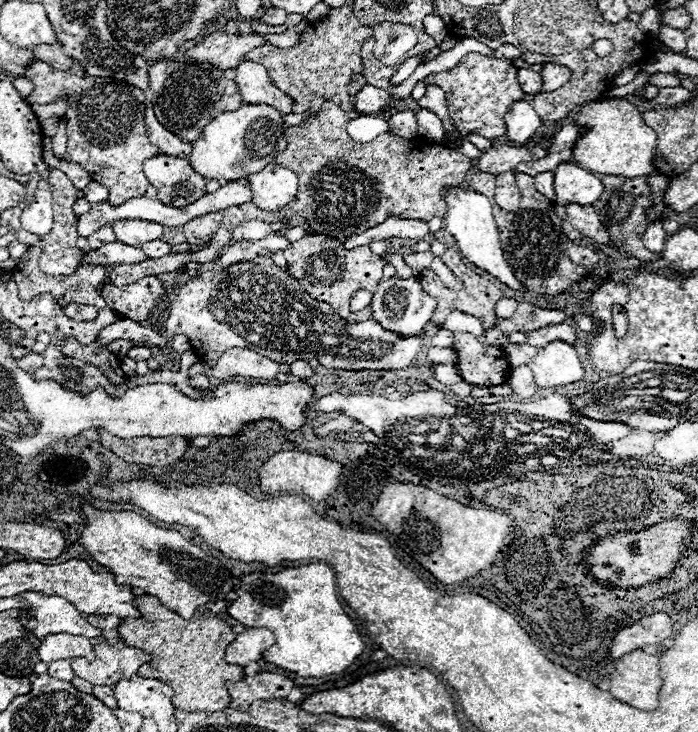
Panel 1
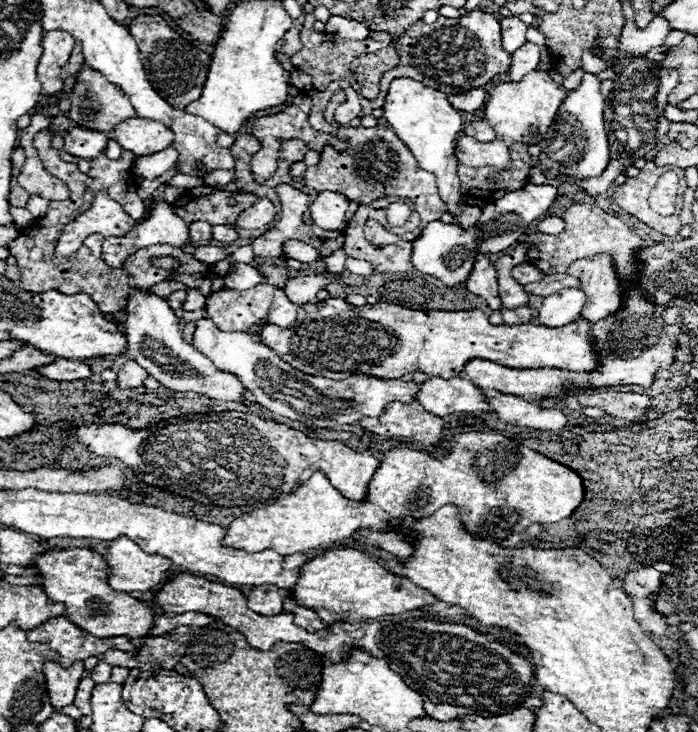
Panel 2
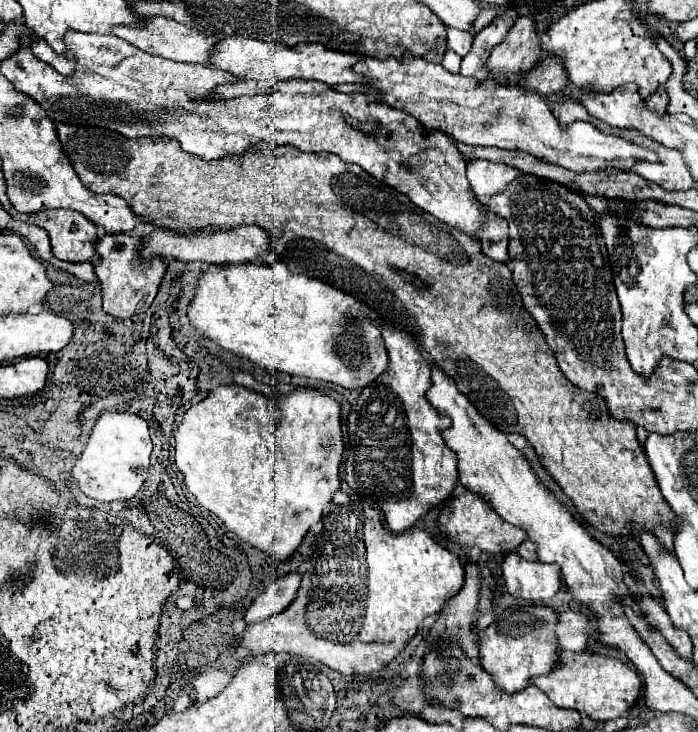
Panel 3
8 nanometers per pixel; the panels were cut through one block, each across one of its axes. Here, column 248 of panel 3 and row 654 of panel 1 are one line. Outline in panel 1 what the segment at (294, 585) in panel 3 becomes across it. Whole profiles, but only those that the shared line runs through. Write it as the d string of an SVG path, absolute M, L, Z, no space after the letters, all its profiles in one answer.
M656 612L648 618L638 620L632 626L626 626L616 632L608 656L612 660L632 652L634 648L642 648L646 644L660 644L664 638L672 636L672 620L664 612Z

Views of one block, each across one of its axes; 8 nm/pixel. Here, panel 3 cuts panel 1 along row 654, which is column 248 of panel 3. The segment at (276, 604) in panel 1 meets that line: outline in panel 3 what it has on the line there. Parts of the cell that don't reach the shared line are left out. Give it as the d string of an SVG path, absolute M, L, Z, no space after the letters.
M282 262L270 266L242 266L222 272L204 272L188 308L190 322L224 350L230 350L268 370L332 382L348 390L370 386L388 368L388 352L381 330L372 323L370 316L379 315L350 294L344 294L316 278L290 272Z

